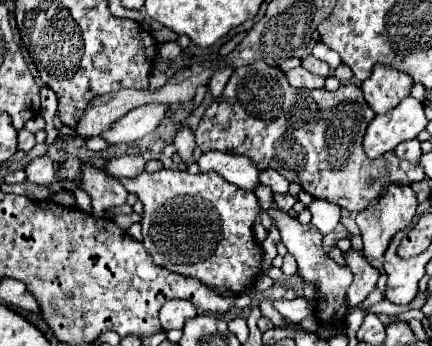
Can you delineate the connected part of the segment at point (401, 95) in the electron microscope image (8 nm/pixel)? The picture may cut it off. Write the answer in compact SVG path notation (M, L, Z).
M376 65L372 75L362 83L362 93L374 113L388 113L410 95L412 85L414 81L406 73Z

